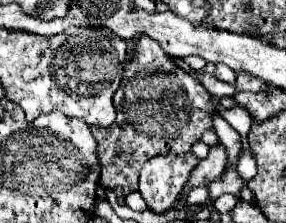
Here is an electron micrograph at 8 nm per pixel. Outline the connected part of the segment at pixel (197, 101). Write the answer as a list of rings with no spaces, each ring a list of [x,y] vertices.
[[[139,36],[131,60],[125,64],[121,86],[113,96],[117,118],[111,128],[91,126],[91,132],[99,144],[101,162],[101,186],[113,190],[117,196],[127,196],[137,190],[137,180],[143,164],[157,154],[185,154],[201,140],[201,134],[211,128],[211,104],[209,92],[197,78],[183,72],[171,56],[167,56],[159,42],[149,36]]]

